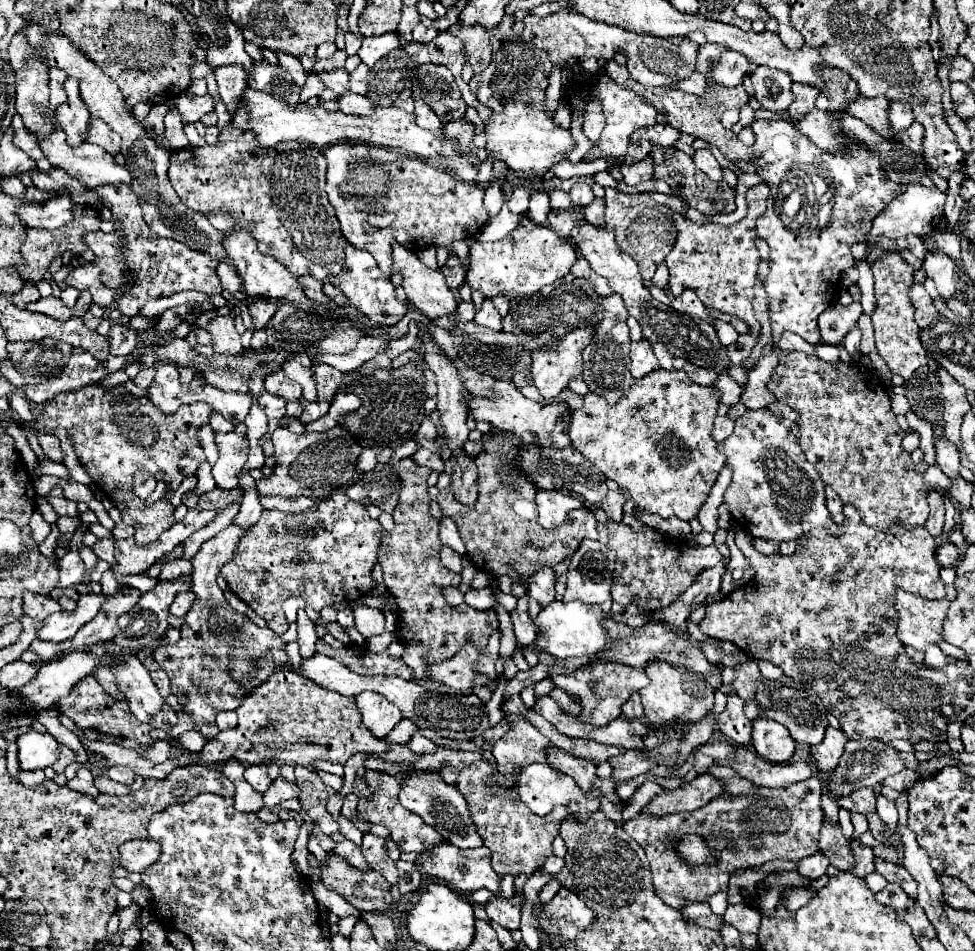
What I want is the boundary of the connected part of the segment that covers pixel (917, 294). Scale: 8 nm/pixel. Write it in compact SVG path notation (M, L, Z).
M915 282L909 296L911 296L911 304L915 306L915 322L919 324L919 328L931 326L939 312L937 312L937 308L933 304L933 298L925 290L925 286L921 282Z

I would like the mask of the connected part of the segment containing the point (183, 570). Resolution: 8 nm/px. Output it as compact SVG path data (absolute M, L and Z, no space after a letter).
M173 560L173 562L167 562L163 568L161 568L161 574L159 578L163 580L175 580L175 578L181 578L181 576L191 576L193 572L193 566L189 560Z

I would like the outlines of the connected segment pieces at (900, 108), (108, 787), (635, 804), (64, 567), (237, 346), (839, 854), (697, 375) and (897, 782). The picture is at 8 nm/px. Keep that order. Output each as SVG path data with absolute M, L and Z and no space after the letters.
M891 104L889 106L889 120L891 120L891 126L895 130L901 130L901 128L907 128L911 122L913 122L913 114L911 114L911 108L907 108L907 104Z
M97 776L95 778L95 786L101 794L109 794L109 796L123 796L123 794L129 794L131 788L125 786L125 784L117 784L113 782L109 776Z
M650 779L645 781L630 799L629 804L623 811L623 820L618 822L617 826L622 827L627 820L630 820L635 814L638 814L642 808L645 807L654 796L660 794L661 791L662 789L656 781Z
M79 524L73 538L71 538L71 548L69 552L59 560L59 572L61 572L61 578L59 578L59 588L67 588L67 586L73 586L77 582L83 580L85 576L85 564L79 556L79 546L83 544L83 526L85 524Z
M231 316L213 318L207 330L213 336L213 350L215 352L219 352L219 354L239 354L243 350Z
M825 816L825 820L823 820L819 848L821 848L821 852L825 852L825 854L829 856L831 866L835 866L837 870L851 872L854 862L851 840L843 836L841 826L831 826L831 824L827 822L827 816Z
M675 358L675 368L677 370L685 370L687 376L695 382L695 384L701 384L701 386L713 386L717 382L717 372L713 370L707 370L707 368L701 368L701 366L695 366L691 362L687 362L685 358Z
M904 768L901 772L886 777L884 780L879 782L881 787L891 787L892 789L901 792L903 790L909 789L915 782L917 782L918 777L915 771Z

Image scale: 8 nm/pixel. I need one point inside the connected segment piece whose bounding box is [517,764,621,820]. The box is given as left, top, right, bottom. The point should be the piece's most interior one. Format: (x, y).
(540, 788)

